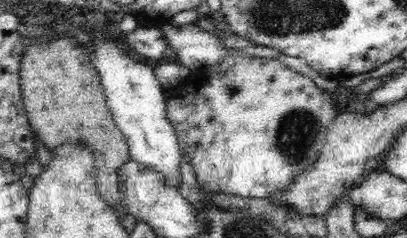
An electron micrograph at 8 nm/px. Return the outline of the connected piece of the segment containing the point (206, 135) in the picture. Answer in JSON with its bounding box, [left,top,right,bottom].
[164,54,337,201]

